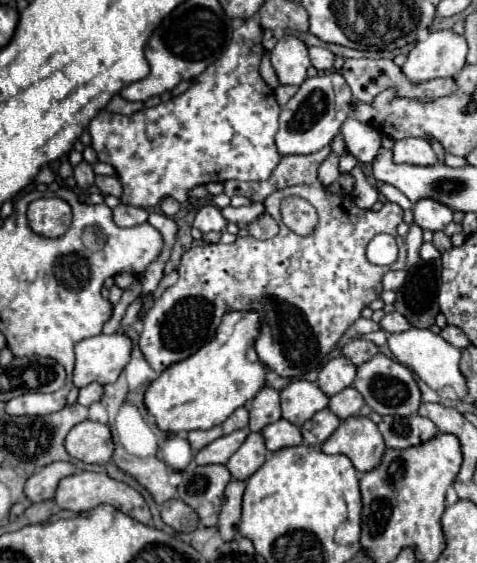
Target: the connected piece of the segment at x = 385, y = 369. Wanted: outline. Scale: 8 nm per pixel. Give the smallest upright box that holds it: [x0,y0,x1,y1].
[353,353,421,417]

